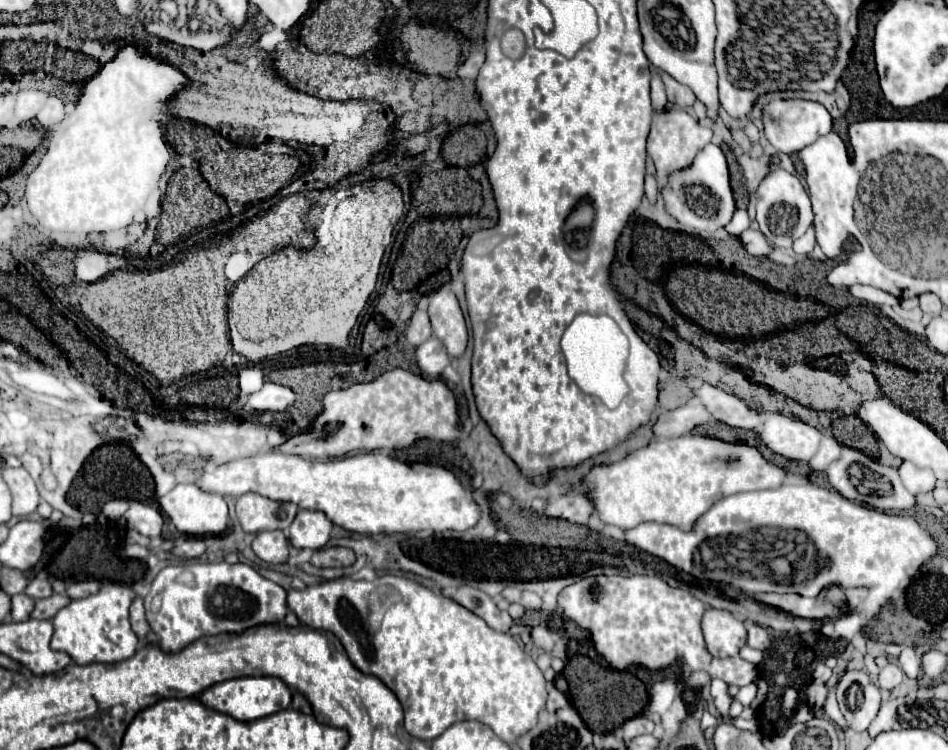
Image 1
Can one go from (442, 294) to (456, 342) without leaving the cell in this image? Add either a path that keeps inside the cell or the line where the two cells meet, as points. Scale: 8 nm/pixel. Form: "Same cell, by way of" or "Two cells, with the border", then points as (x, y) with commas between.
Same cell, by way of (449, 318)

